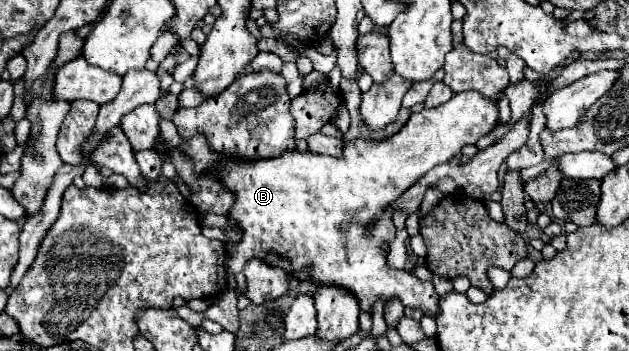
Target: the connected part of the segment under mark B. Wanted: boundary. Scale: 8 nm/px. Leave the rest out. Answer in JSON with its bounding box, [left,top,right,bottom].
[160,91,498,317]

